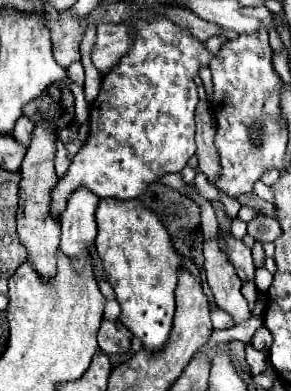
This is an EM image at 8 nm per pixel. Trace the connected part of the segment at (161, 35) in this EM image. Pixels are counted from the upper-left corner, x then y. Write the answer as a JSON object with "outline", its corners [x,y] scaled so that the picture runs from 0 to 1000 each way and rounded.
{"outline":[[[454,46],[447,66],[460,66],[474,102],[460,102],[454,128],[412,153],[412,164],[378,179],[351,205],[351,230],[337,251],[309,266],[309,348],[302,368],[275,379],[254,399],[234,445],[206,455],[199,476],[179,491],[179,547],[206,552],[227,532],[227,512],[247,486],[268,476],[296,476],[344,506],[412,506],[447,512],[495,496],[502,476],[536,455],[619,440],[646,404],[667,399],[667,276],[680,266],[680,230],[667,215],[667,194],[694,164],[722,159],[722,138],[701,128],[701,113],[660,97],[660,87],[570,46]]]}

